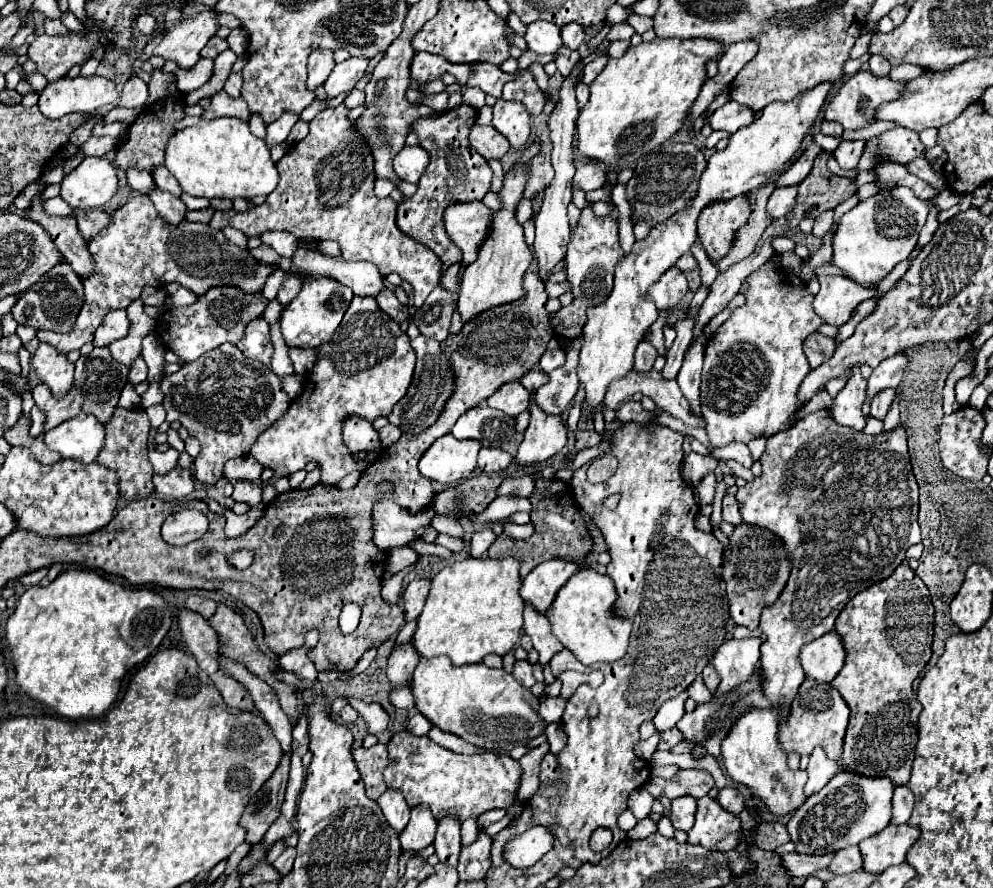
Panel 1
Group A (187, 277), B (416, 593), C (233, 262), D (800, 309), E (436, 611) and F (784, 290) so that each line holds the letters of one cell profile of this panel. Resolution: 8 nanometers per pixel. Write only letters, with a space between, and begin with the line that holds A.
A C
B
D F
E

